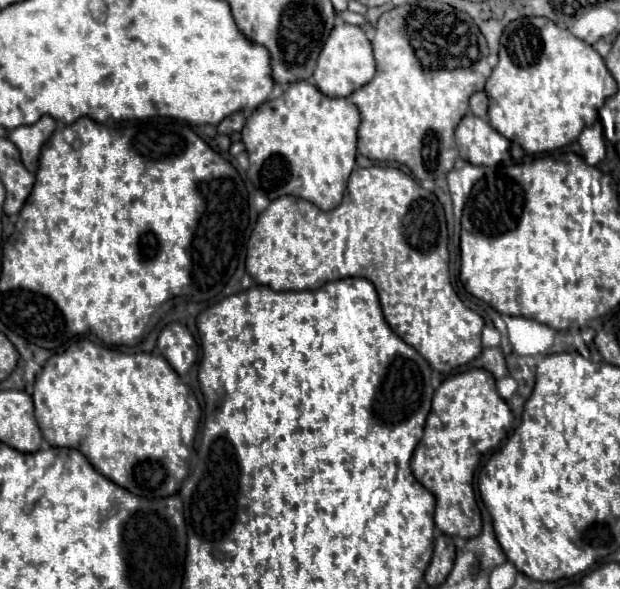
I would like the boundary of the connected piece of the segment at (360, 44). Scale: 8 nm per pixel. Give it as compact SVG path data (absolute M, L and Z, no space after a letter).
M336 24L318 56L318 66L314 70L314 82L316 86L332 98L346 98L350 96L354 90L362 88L366 82L370 82L374 78L376 72L376 64L374 64L374 56L372 56L372 44L366 38L364 30L360 26L352 26L352 24Z

